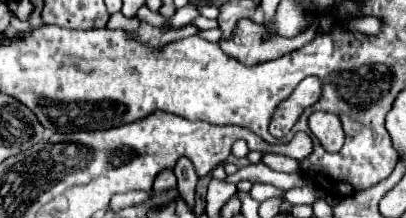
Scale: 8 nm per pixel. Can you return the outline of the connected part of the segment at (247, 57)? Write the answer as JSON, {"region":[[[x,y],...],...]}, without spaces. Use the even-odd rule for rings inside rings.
{"region":[[[318,17],[313,19],[309,28],[311,29],[305,30],[293,39],[274,39],[260,23],[240,19],[236,23],[234,35],[228,41],[220,41],[220,47],[224,53],[228,53],[230,57],[238,59],[244,65],[258,65],[282,57],[313,41],[317,36],[310,32],[319,28]]]}

